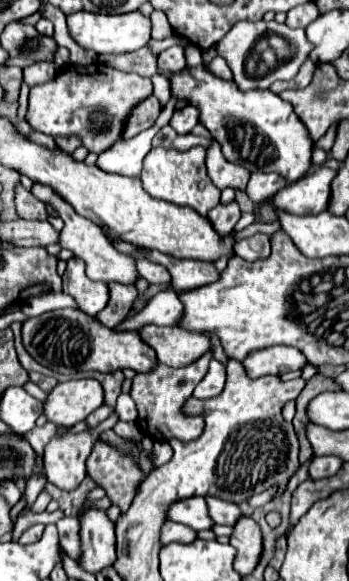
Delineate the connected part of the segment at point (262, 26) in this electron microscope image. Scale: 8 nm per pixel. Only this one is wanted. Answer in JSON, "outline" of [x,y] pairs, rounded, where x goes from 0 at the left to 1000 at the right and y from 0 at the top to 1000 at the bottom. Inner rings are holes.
{"outline":[[[688,36],[636,64],[630,74],[613,76],[602,84],[582,86],[579,100],[590,112],[619,95],[636,95],[648,102],[653,115],[670,126],[670,139],[676,139],[682,153],[688,157],[716,157],[716,153],[768,153],[797,136],[808,136],[808,139],[842,136],[860,112],[883,98],[883,84],[894,84],[894,77],[883,77],[871,50],[831,50],[831,46],[802,43],[791,36],[774,36],[774,40],[762,40],[762,36],[734,36],[734,40],[728,36]],[[774,57],[791,57],[831,74],[837,95],[825,102],[802,105],[791,88],[768,77],[768,60]]]}

